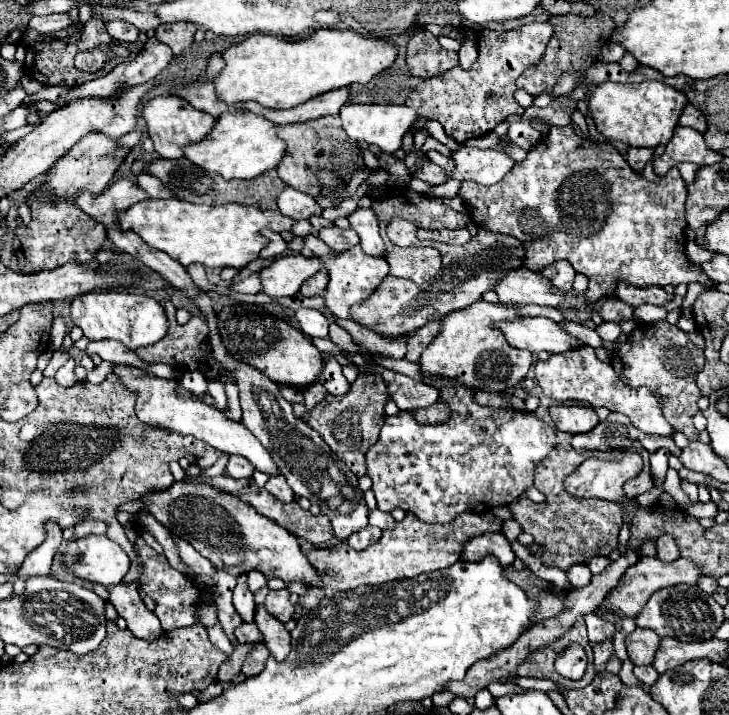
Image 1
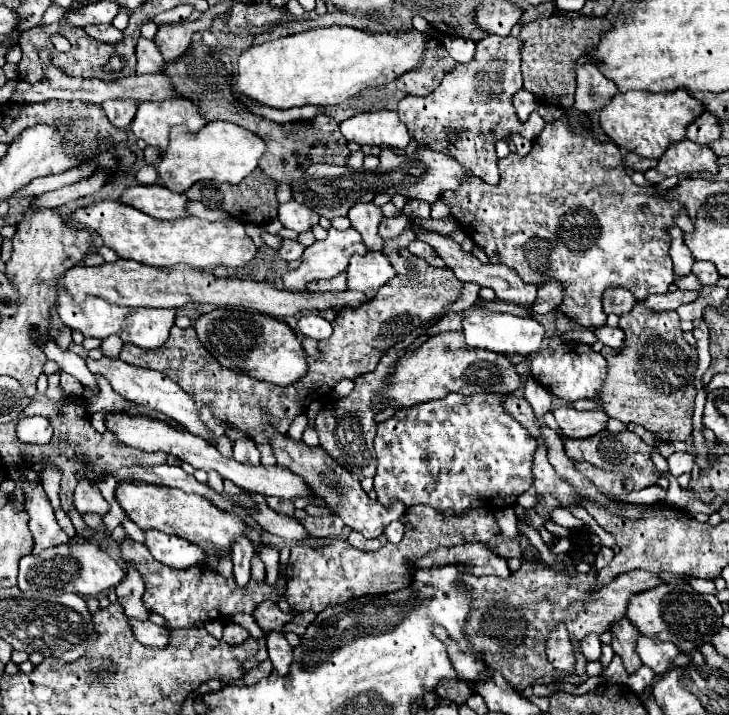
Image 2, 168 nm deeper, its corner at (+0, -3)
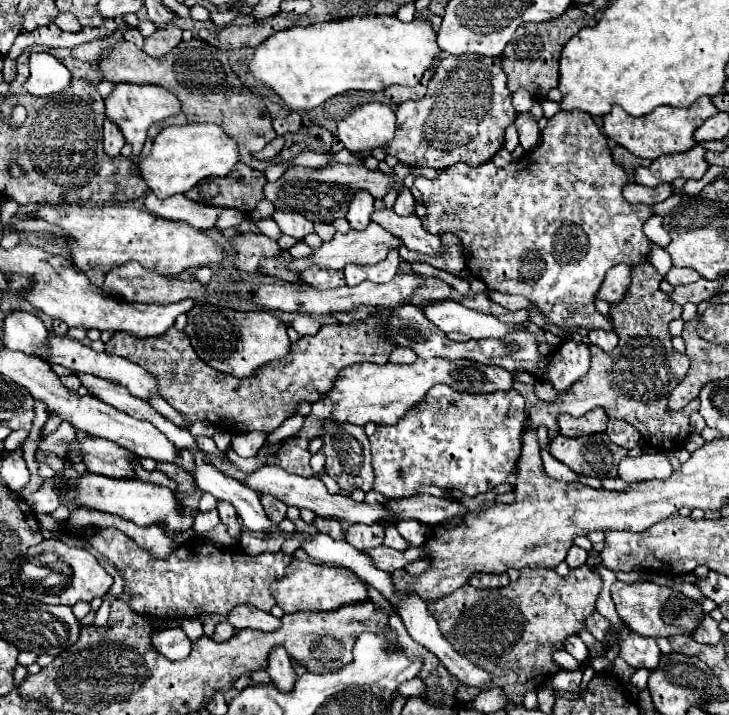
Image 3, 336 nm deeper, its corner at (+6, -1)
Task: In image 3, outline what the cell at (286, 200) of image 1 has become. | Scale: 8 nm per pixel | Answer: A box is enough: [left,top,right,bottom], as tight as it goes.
[272,211,314,239]

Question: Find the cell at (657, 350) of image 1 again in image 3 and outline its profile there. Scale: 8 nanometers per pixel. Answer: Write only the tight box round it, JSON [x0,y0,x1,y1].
[528,265,700,451]

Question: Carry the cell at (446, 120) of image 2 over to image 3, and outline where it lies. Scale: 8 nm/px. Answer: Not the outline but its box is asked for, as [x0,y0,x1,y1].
[386,55,516,169]

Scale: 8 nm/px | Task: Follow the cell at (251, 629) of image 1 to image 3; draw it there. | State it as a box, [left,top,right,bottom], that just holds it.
[212,623,236,641]

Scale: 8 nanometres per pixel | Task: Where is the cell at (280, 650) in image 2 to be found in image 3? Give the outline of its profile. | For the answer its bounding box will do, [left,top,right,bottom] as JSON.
[266,645,296,691]

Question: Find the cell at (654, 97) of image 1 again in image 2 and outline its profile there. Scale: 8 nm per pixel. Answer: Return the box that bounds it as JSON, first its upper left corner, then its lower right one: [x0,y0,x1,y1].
[600,91,704,159]

